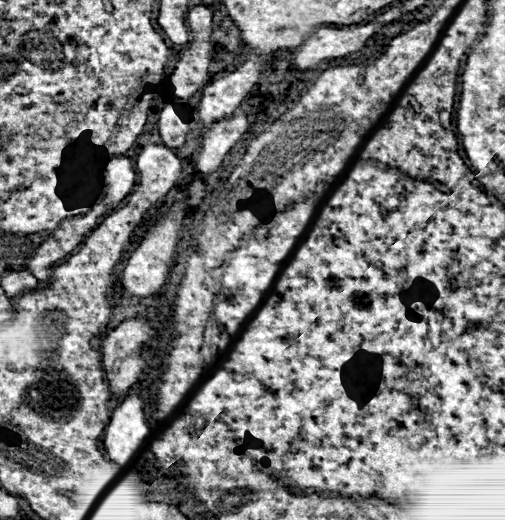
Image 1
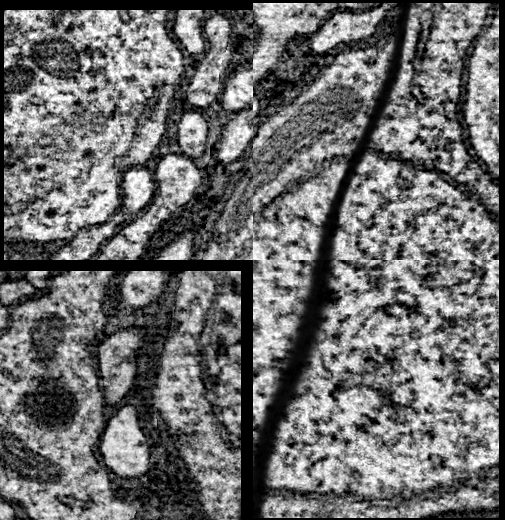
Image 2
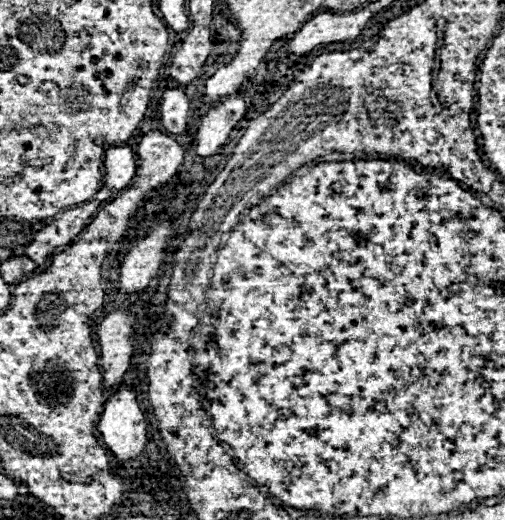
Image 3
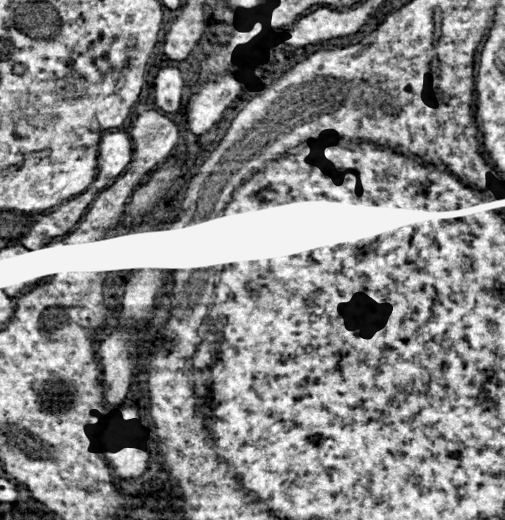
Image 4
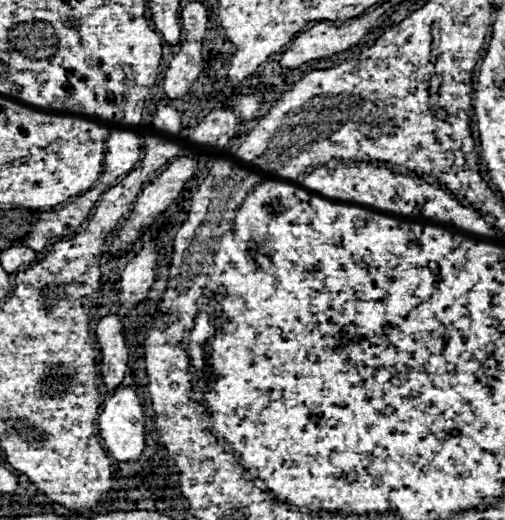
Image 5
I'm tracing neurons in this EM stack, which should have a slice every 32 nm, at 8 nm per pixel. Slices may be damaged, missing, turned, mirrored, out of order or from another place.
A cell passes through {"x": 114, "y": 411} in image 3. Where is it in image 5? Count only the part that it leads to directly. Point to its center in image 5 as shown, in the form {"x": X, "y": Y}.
{"x": 122, "y": 426}

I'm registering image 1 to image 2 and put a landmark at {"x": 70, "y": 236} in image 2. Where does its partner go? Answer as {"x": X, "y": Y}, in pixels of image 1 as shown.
{"x": 53, "y": 227}

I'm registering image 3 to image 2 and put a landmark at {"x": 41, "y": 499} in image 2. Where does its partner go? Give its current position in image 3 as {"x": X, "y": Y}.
{"x": 44, "y": 477}

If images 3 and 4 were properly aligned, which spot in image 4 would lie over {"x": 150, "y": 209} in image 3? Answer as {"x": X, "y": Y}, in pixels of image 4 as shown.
{"x": 146, "y": 193}

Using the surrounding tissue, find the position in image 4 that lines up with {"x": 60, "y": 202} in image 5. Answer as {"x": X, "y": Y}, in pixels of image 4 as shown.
{"x": 54, "y": 205}

